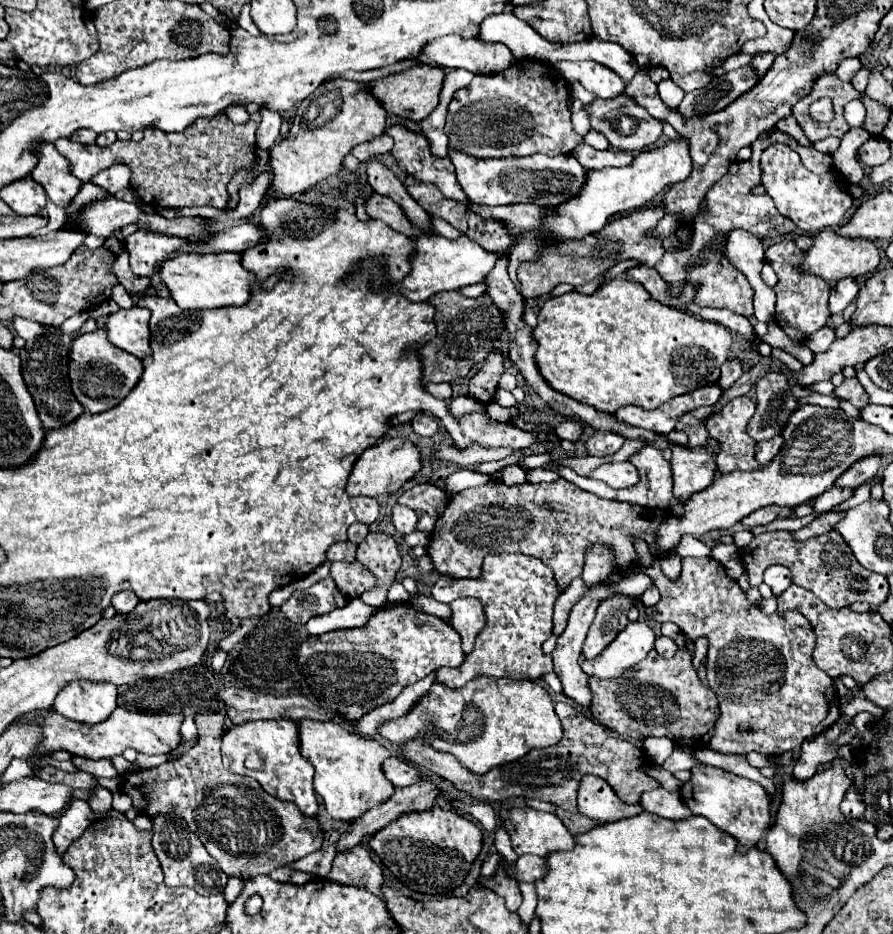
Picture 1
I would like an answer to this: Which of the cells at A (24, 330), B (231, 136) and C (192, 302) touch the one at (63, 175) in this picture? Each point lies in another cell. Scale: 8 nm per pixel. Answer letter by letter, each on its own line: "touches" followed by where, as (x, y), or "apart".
A: apart
B: touches (69, 162)
C: apart

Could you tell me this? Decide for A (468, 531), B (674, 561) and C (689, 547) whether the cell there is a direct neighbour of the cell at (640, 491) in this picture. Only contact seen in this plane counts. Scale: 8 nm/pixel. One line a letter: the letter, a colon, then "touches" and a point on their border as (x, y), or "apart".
A: touches (611, 498)
B: apart
C: apart

